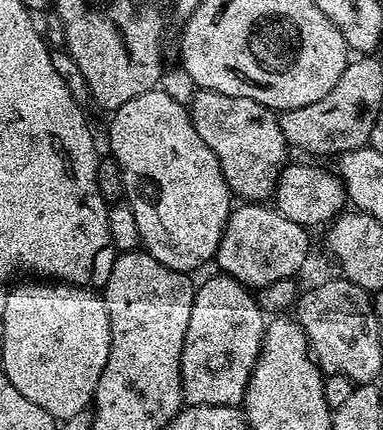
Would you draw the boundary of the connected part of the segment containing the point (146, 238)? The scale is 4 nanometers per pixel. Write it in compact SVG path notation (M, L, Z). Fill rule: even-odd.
M157 89L126 101L126 105L111 112L109 119L112 119L108 123L110 155L124 171L124 194L134 209L143 250L152 255L154 261L166 265L166 269L175 271L193 273L203 263L211 264L222 241L226 221L234 210L234 196L228 189L218 157L214 157L210 145L198 137L189 108L163 89Z

